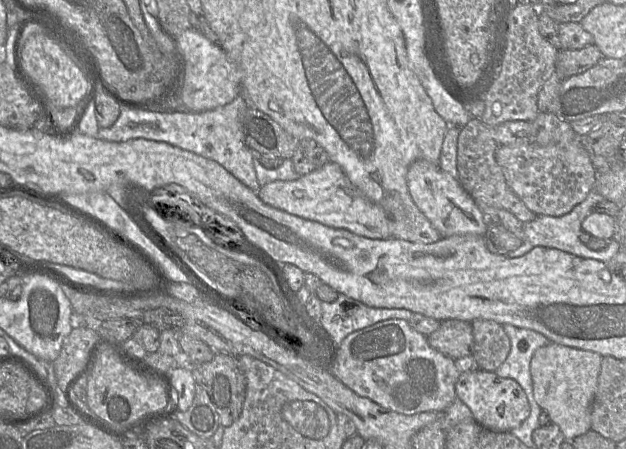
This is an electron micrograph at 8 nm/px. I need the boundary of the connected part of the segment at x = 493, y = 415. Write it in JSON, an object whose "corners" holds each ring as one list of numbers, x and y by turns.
{"corners":[[478,369,463,372,456,384,455,392,471,411,474,420,494,432,507,432,519,427,530,415,531,407,521,385,511,378,502,378,495,372]]}

